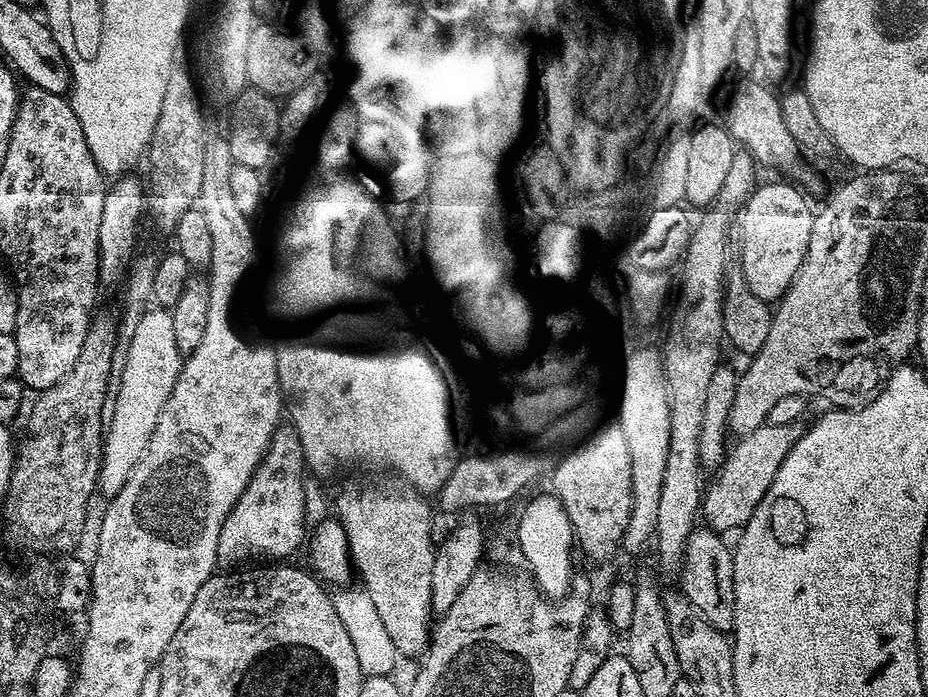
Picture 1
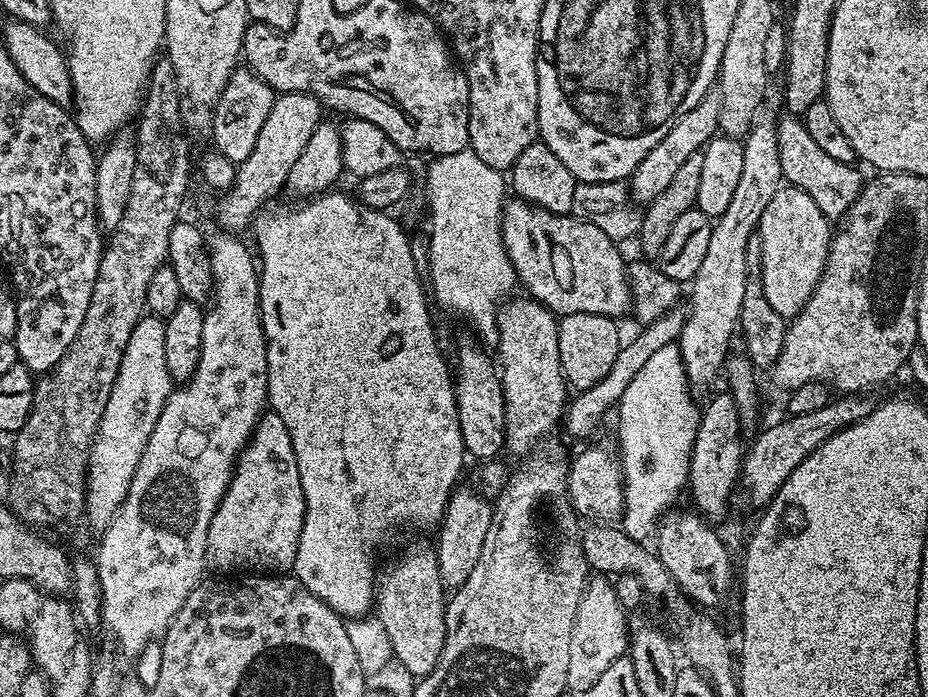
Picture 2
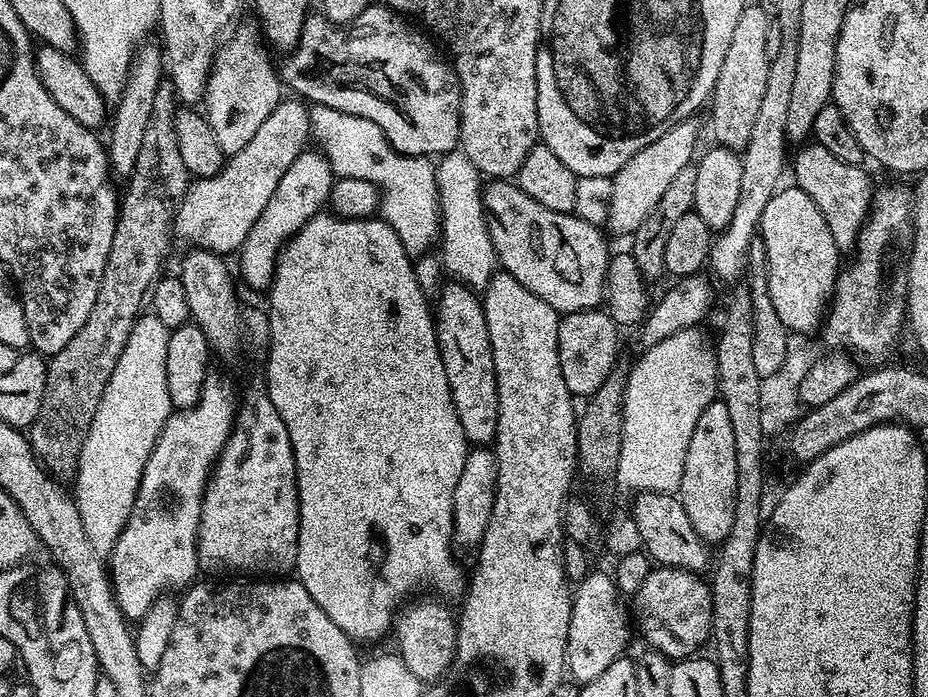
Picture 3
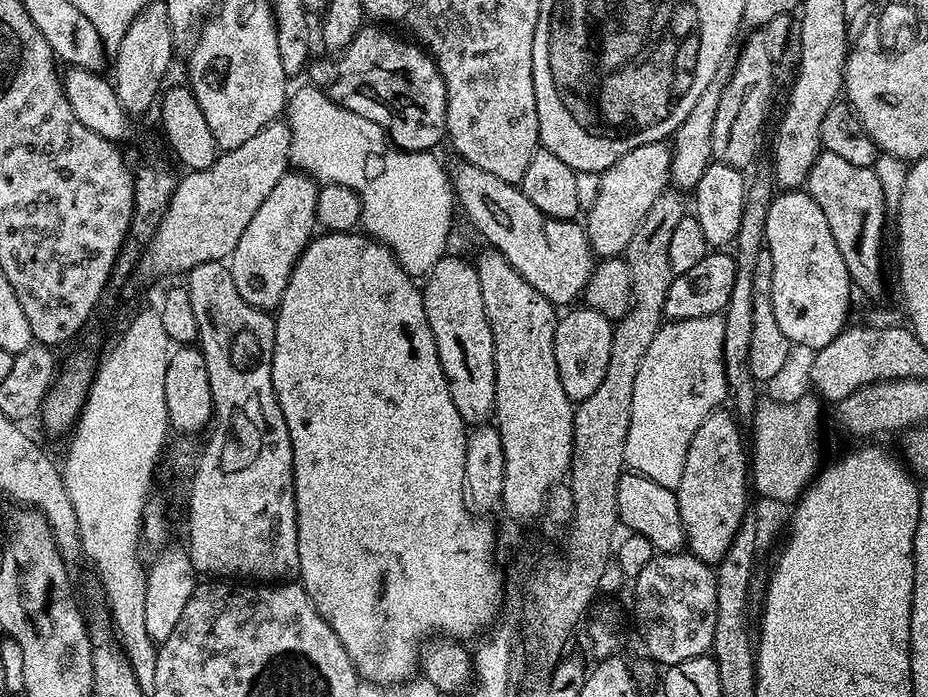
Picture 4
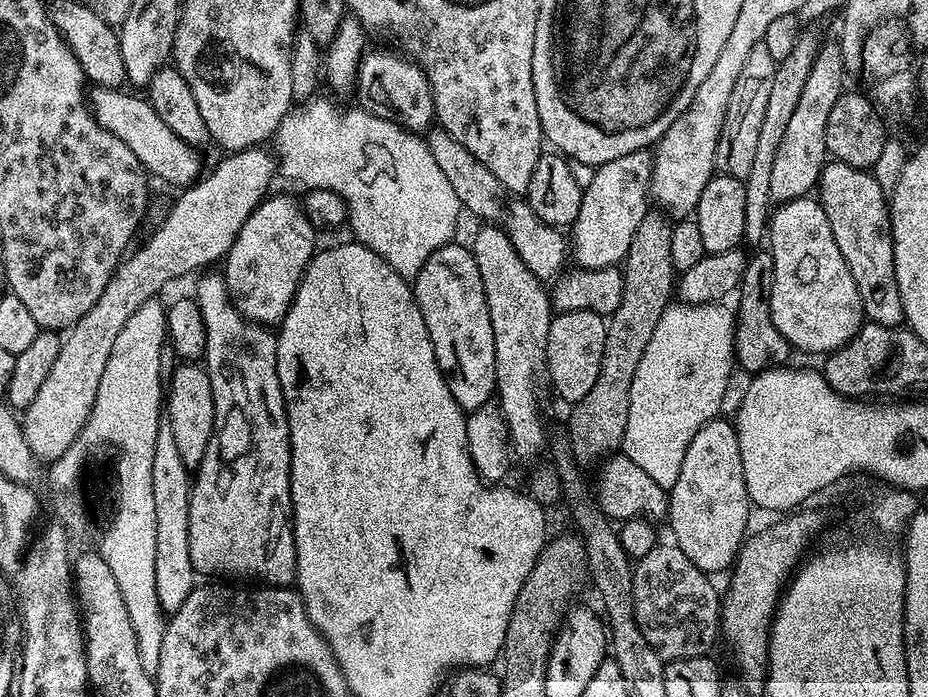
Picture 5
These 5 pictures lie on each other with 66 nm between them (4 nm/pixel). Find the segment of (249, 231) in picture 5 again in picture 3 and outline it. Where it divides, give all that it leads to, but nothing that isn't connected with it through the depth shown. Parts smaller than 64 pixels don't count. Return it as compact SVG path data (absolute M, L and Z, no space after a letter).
M305 150L298 154L286 169L286 174L278 181L273 197L267 202L265 209L259 214L254 226L250 227L248 237L238 251L240 257L240 276L244 284L254 291L263 293L272 287L272 279L276 276L276 262L285 243L295 236L306 222L321 215L322 206L329 203L334 183L334 173L330 162L319 150Z

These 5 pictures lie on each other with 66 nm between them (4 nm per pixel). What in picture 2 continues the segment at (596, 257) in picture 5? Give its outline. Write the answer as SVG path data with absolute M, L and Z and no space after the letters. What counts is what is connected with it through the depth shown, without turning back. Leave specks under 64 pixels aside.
M710 90L689 112L684 112L676 119L670 134L666 134L666 138L662 138L662 142L658 142L658 146L654 146L654 150L650 150L650 154L646 154L646 158L642 158L642 162L632 172L630 195L633 201L652 201L670 186L670 182L673 181L678 168L692 154L701 151L704 145L720 132L720 123L718 122L720 110L722 110L720 93L716 90Z

